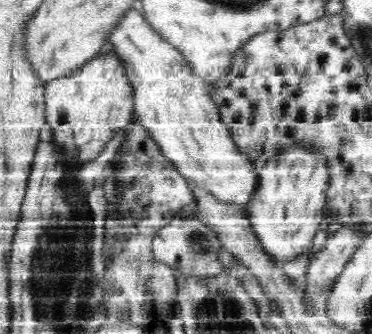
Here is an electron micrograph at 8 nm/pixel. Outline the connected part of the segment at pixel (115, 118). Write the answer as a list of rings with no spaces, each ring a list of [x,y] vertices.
[[[111,52],[93,57],[69,76],[46,82],[43,86],[43,104],[45,122],[49,124],[53,133],[53,144],[63,149],[66,156],[69,156],[68,160],[85,163],[99,158],[118,130],[129,124],[134,112],[133,89],[127,82],[127,77],[123,76],[119,59]]]

